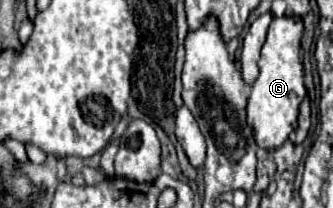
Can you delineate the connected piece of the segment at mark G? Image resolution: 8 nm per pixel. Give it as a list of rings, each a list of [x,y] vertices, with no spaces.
[[[297,16],[273,18],[273,22],[269,24],[267,40],[261,48],[259,76],[251,86],[247,102],[247,124],[251,126],[259,148],[265,150],[279,148],[297,128],[299,104],[307,94],[303,84],[303,64],[299,58],[301,36],[303,36],[303,22]]]

